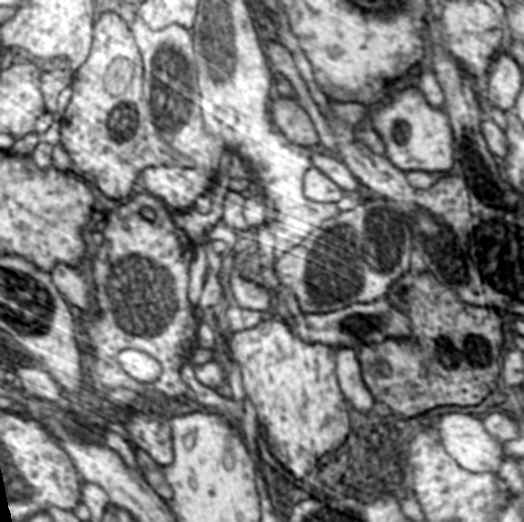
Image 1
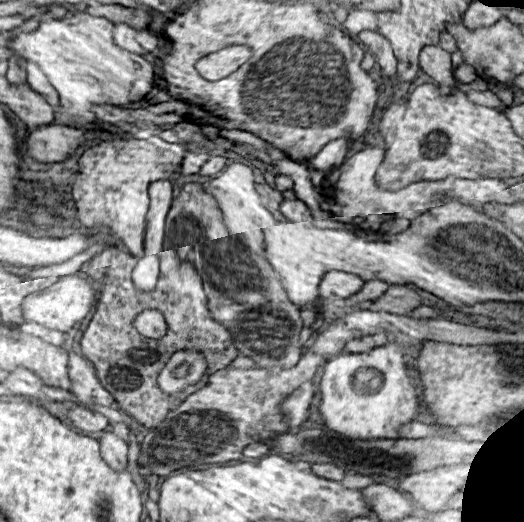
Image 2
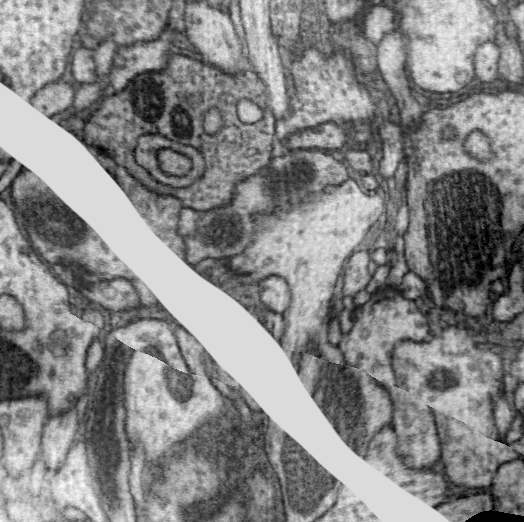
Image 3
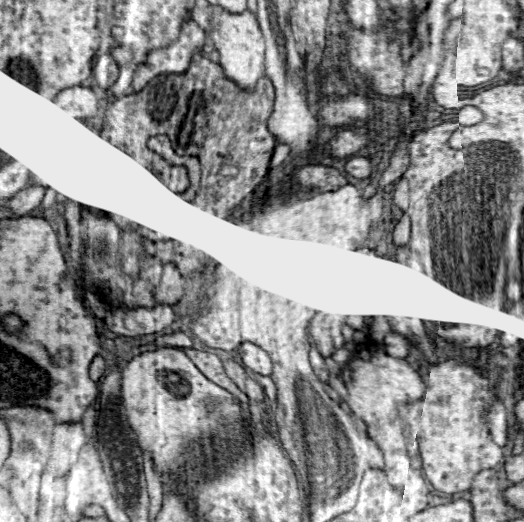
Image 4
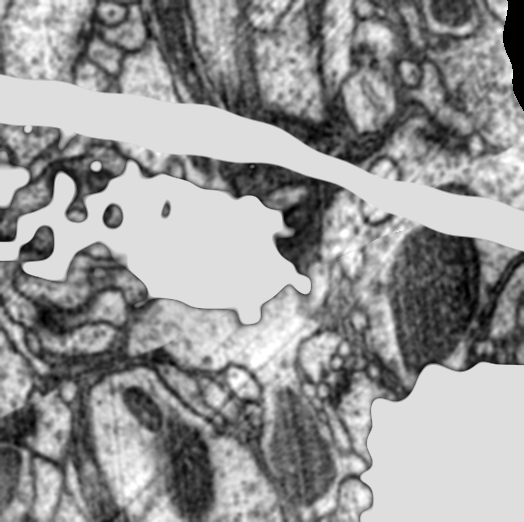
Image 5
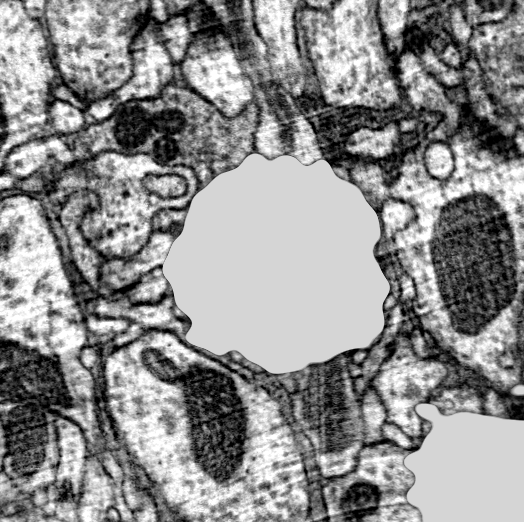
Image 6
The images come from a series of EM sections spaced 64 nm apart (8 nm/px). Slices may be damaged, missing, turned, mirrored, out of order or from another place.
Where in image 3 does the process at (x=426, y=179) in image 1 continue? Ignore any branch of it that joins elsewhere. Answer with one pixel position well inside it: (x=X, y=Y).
(x=117, y=295)

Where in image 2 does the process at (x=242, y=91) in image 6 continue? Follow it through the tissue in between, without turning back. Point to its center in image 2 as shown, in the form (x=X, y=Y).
(x=58, y=306)

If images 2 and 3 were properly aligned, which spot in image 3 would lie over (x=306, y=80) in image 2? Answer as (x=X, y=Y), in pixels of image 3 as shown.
(x=462, y=225)

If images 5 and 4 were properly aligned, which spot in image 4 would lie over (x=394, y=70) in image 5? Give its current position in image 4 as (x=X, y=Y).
(x=497, y=43)

